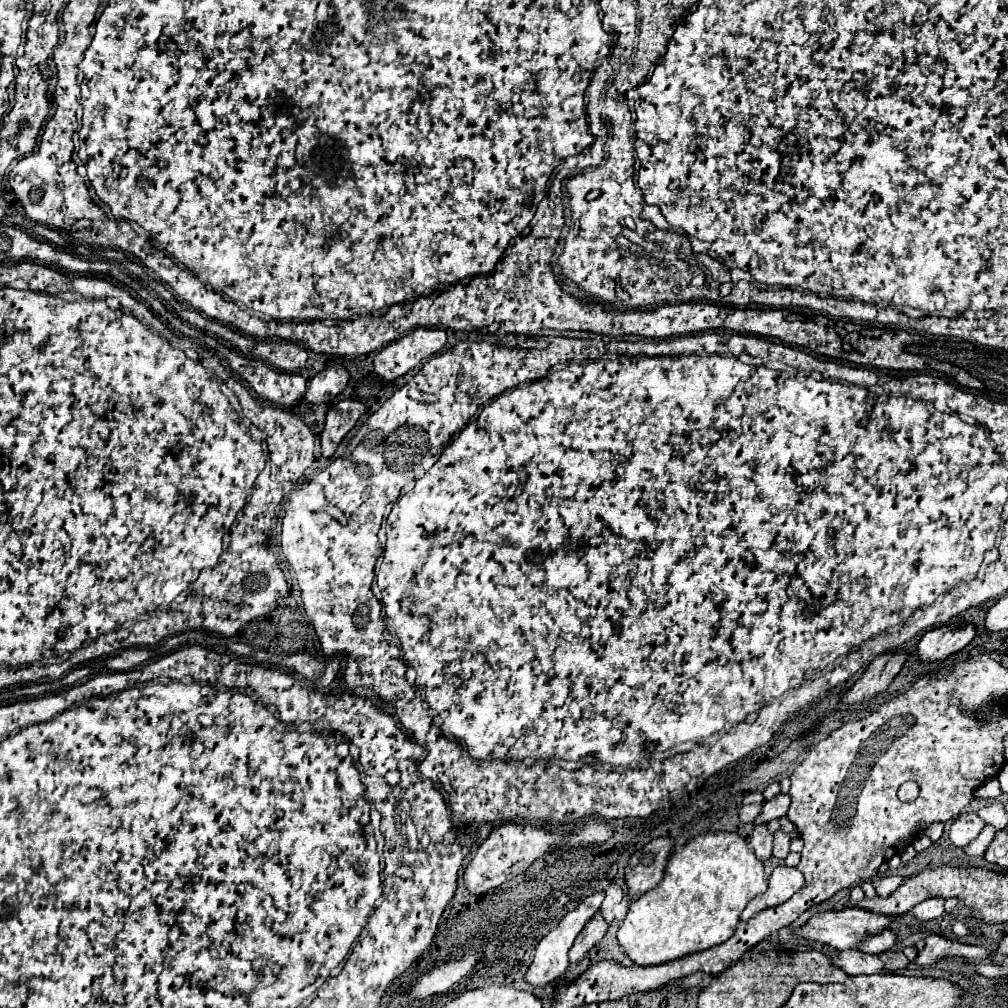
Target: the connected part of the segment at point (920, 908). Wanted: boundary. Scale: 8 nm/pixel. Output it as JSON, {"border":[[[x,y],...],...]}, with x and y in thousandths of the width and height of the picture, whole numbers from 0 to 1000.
{"border":[[[921,891],[913,897],[909,897],[905,901],[907,909],[913,911],[913,913],[927,913],[927,911],[933,911],[937,907],[937,893],[935,891]]]}

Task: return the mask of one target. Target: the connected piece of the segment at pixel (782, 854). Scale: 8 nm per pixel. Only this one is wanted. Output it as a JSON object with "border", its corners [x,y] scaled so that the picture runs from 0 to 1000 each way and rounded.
{"border":[[[776,823],[768,825],[768,841],[766,841],[766,849],[770,851],[780,851],[780,847],[784,845],[784,829]]]}

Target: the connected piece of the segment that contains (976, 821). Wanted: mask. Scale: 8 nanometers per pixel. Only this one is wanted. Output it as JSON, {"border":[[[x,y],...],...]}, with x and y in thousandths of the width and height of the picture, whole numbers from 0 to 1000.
{"border":[[[954,806],[942,819],[942,835],[950,841],[956,841],[960,835],[964,835],[974,825],[976,819],[978,815],[970,812],[970,808]]]}

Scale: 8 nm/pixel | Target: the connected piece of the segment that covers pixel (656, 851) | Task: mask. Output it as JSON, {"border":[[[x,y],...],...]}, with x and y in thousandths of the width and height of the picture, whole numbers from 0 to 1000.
{"border":[[[651,831],[643,835],[639,841],[631,843],[623,851],[619,873],[621,873],[625,891],[637,889],[643,883],[651,881],[651,877],[659,869],[659,861],[661,861],[667,841],[669,841],[667,831]]]}

